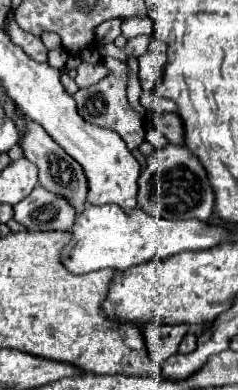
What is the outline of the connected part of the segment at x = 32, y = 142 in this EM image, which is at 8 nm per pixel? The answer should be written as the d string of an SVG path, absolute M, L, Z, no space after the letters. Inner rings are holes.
M28 120L28 130L26 130L26 134L22 136L22 150L24 150L26 158L38 166L38 170L40 170L40 174L38 174L40 184L42 184L46 190L50 190L50 192L54 192L54 194L66 198L66 200L70 202L70 206L76 208L76 212L84 212L86 202L88 202L88 200L86 200L86 194L88 194L88 180L86 180L86 174L84 174L82 166L80 166L74 158L70 158L70 156L46 134L46 130L44 130L42 126L38 126L38 124L32 122L32 120Z

